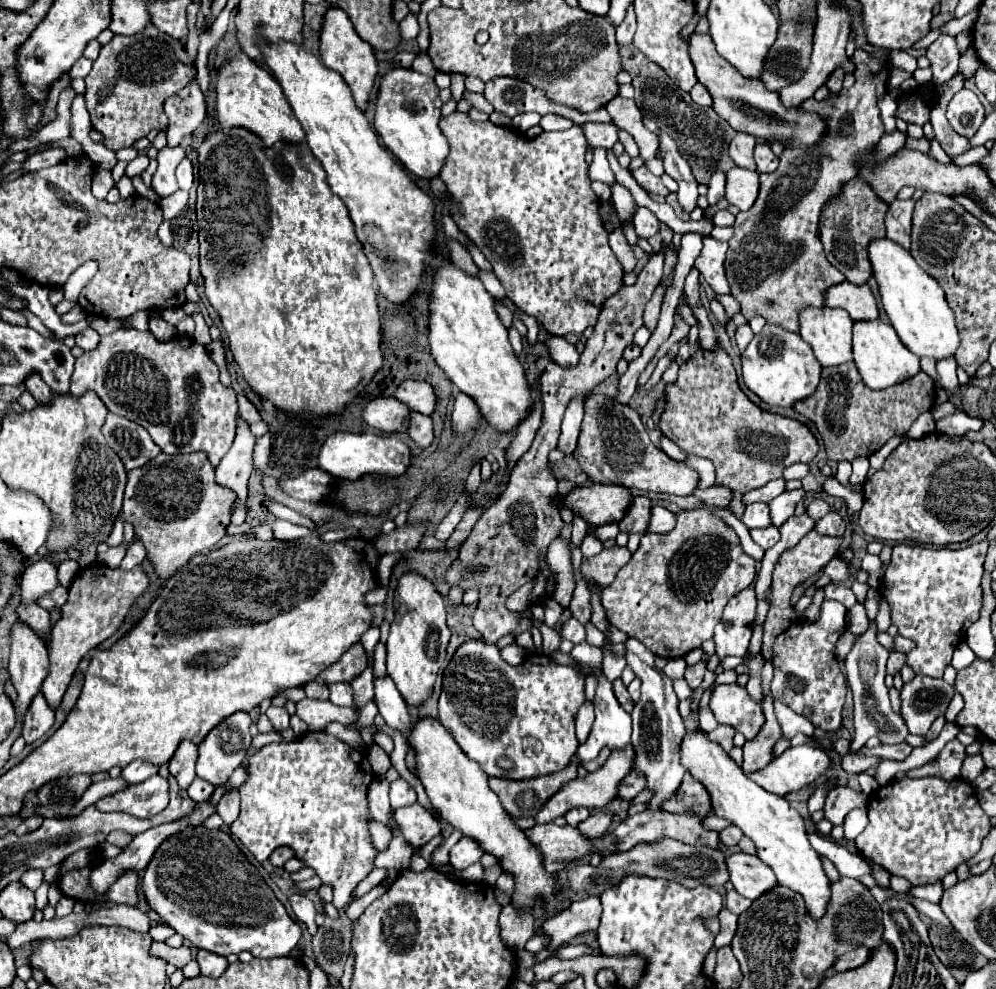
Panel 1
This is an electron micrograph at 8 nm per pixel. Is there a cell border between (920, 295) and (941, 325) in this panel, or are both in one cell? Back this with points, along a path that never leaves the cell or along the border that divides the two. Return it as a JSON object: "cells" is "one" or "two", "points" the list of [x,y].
{"cells":"one","points":[[932,309]]}

